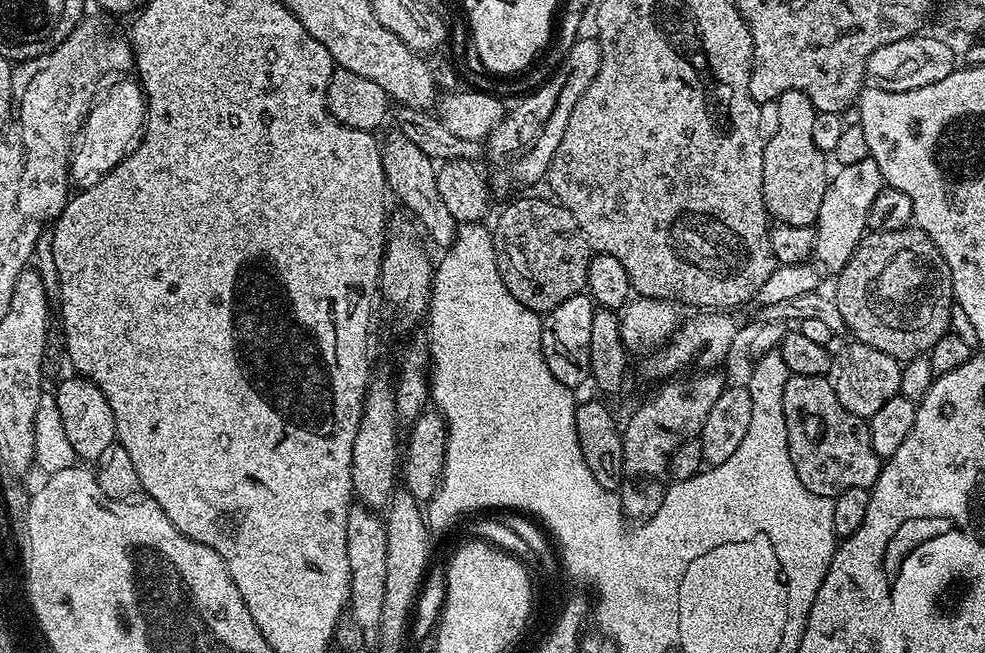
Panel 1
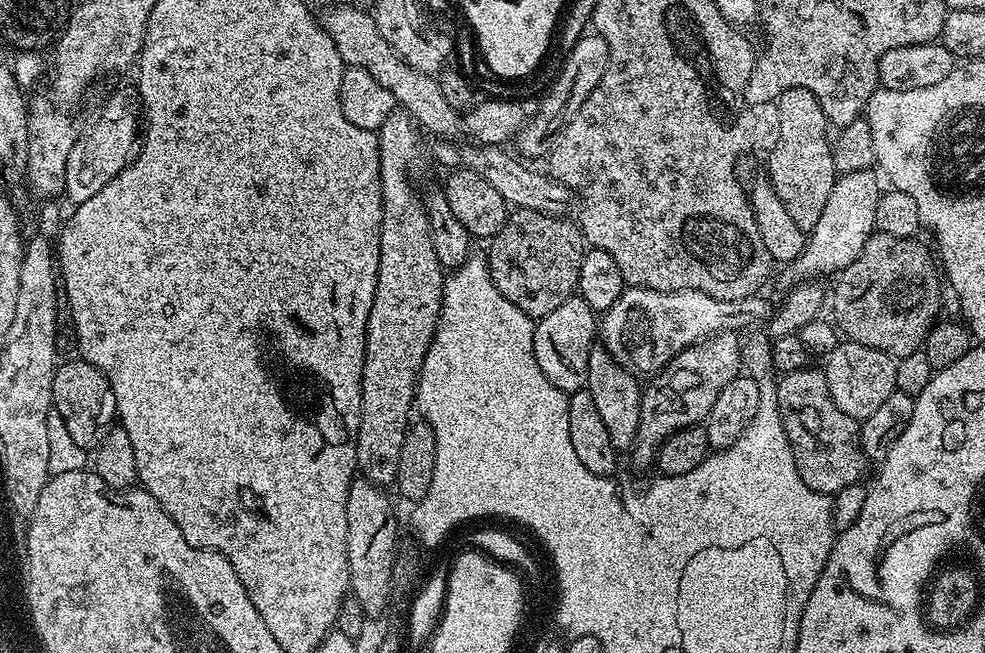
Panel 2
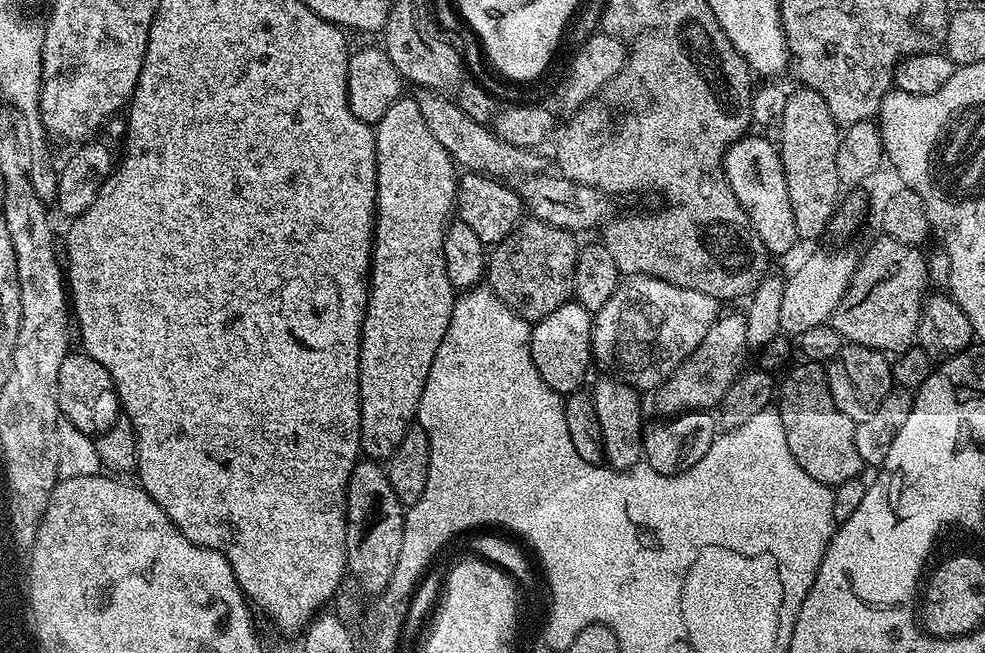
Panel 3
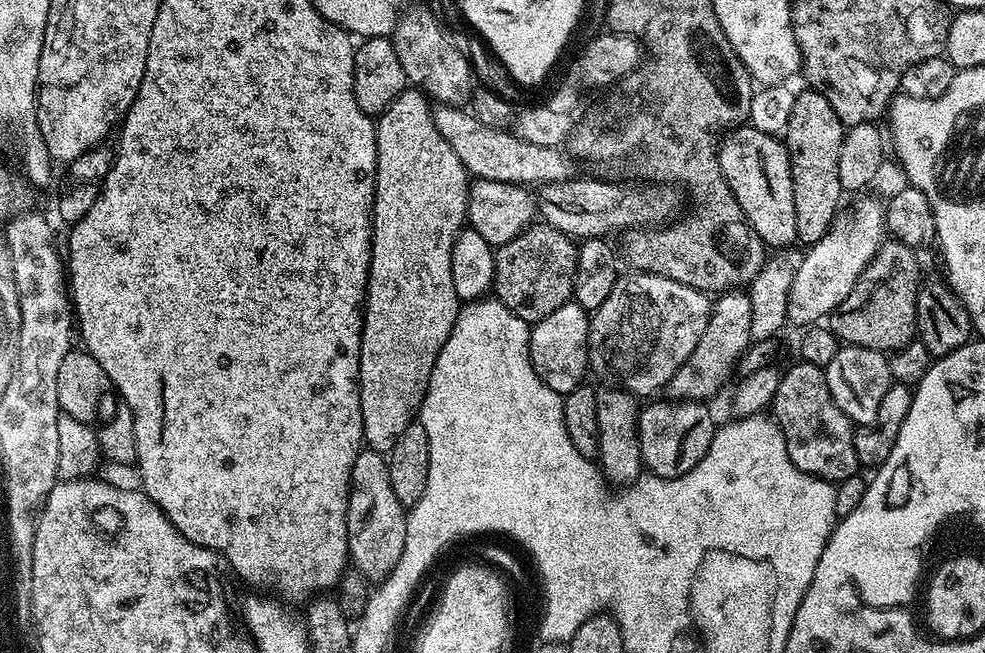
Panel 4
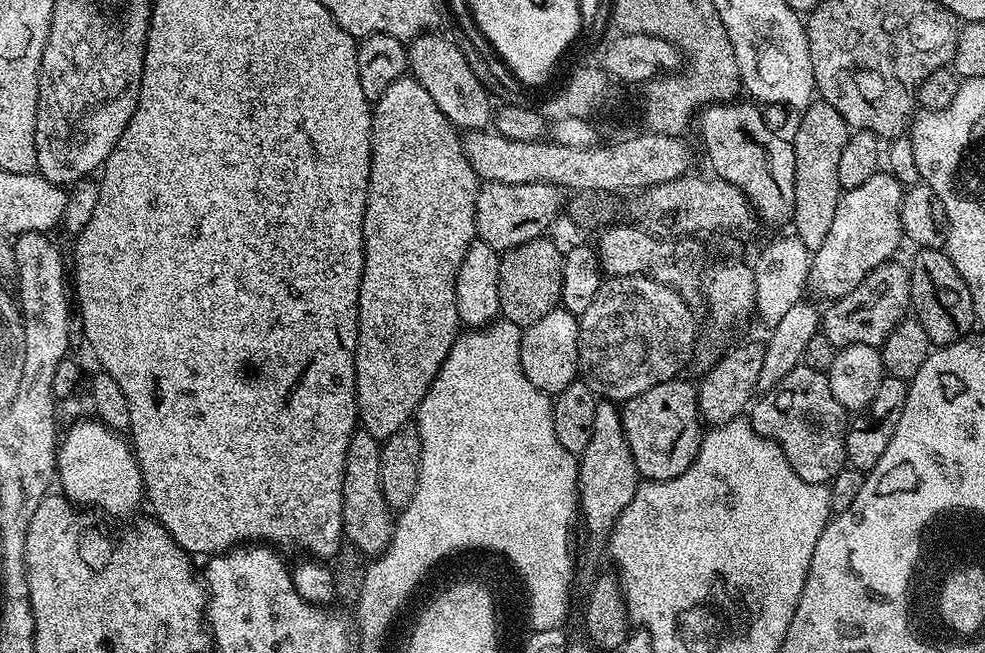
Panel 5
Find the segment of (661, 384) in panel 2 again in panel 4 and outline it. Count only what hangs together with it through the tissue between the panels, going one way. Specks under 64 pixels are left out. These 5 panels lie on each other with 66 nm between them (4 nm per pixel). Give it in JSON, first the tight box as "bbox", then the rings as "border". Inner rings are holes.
{"bbox":[670,290,752,401],"border":[[[727,290],[719,293],[711,301],[711,312],[709,321],[706,322],[705,333],[702,334],[695,346],[693,353],[686,358],[684,364],[675,374],[670,383],[670,391],[673,397],[682,400],[707,401],[707,396],[712,396],[719,390],[720,386],[727,380],[728,374],[733,372],[739,363],[740,356],[751,344],[752,339],[752,297],[744,290]]]}

